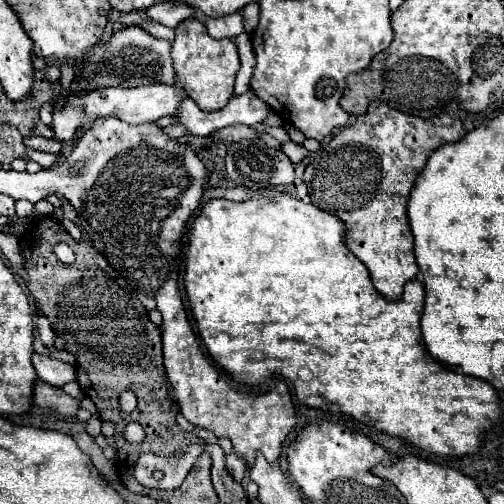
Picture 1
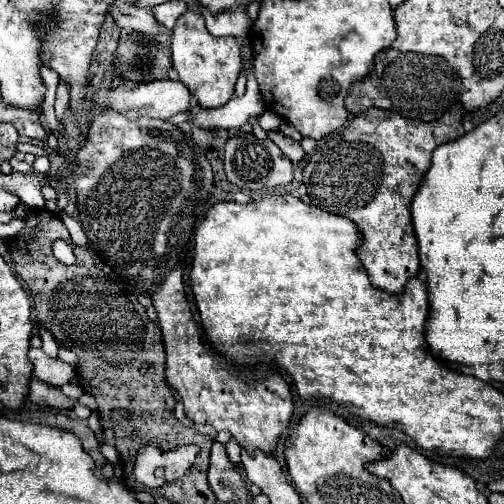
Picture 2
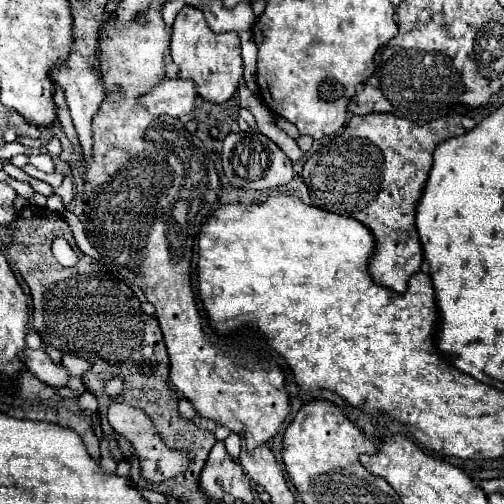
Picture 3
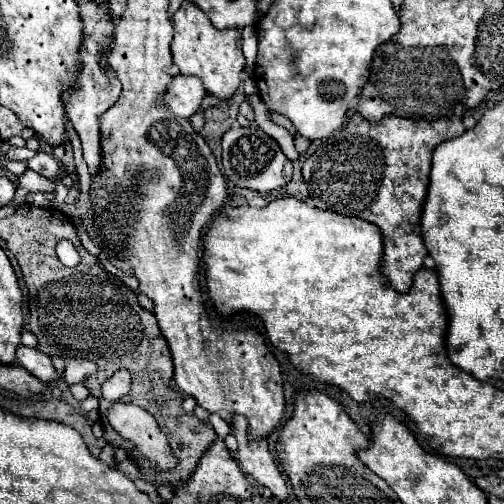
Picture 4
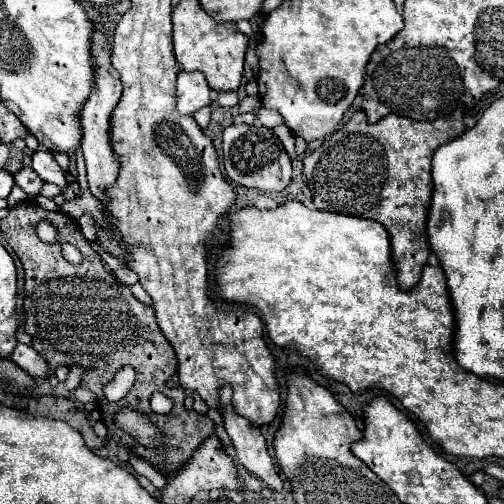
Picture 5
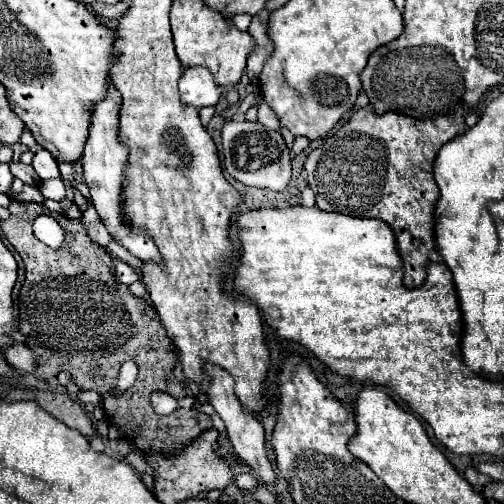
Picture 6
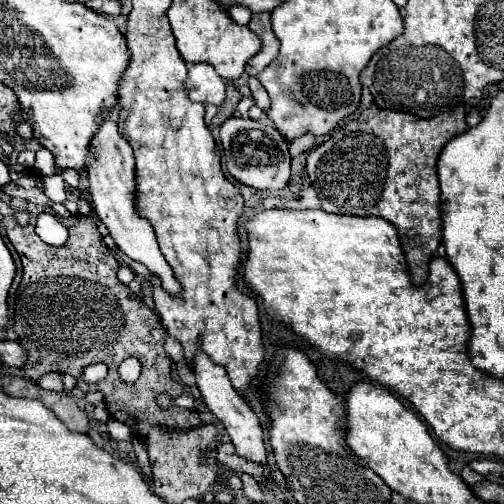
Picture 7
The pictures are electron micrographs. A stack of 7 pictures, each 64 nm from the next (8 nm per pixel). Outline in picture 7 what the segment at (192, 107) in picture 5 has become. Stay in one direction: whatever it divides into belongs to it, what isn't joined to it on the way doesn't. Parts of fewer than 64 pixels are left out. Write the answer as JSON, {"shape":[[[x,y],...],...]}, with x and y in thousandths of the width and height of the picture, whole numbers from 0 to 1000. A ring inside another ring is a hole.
{"shape":[[[381,127],[373,135],[373,155],[369,155],[365,175],[381,202],[437,210],[448,194],[444,159],[413,127]]]}

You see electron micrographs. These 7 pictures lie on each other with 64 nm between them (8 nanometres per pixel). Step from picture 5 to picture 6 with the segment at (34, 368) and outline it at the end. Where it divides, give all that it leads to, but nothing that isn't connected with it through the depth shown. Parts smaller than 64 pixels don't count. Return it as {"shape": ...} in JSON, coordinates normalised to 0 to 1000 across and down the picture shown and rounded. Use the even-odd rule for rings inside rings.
{"shape":[[[28,679],[20,690],[4,694],[4,702],[16,714],[16,722],[28,726],[32,734],[40,734],[40,738],[63,742],[67,730],[71,730],[71,710],[63,706],[63,694],[52,683]]]}

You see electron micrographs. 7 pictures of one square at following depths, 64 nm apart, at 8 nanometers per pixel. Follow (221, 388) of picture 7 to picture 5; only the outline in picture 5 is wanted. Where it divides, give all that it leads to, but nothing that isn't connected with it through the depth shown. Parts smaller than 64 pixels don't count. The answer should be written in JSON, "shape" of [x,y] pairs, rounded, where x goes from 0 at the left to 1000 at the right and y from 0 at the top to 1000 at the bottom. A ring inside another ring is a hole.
{"shape":[[[444,766],[437,774],[437,806],[444,806],[440,825],[444,825],[448,857],[464,877],[472,917],[496,940],[504,940],[512,952],[520,952],[532,968],[556,976],[560,948],[552,944],[544,917],[528,893],[528,873],[520,865],[520,853],[500,845],[500,837],[492,829],[472,825],[456,802],[456,790],[460,790],[460,774],[456,774],[456,766]]]}

